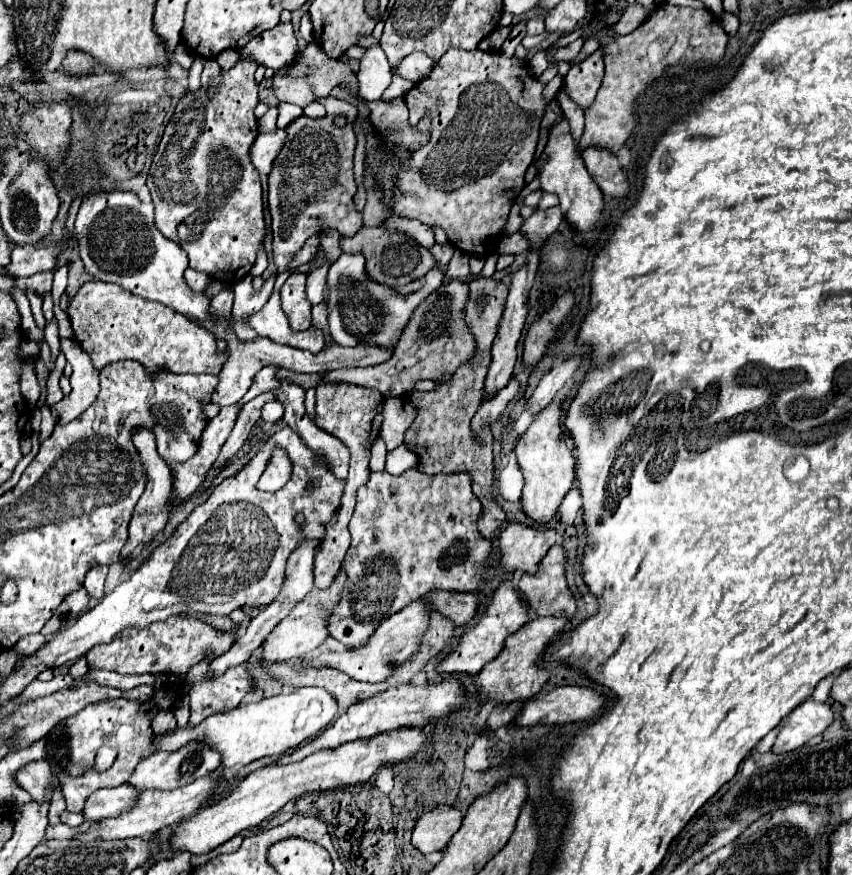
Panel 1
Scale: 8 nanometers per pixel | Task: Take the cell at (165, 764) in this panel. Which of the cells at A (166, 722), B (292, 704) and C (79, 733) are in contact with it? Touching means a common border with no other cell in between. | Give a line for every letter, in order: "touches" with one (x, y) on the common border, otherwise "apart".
A: apart
B: touches (198, 740)
C: touches (138, 763)

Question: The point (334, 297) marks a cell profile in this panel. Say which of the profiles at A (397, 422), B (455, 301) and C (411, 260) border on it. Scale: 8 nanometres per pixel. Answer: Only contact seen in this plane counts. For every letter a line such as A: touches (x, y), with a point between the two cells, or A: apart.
A: apart
B: touches (411, 316)
C: touches (367, 270)

